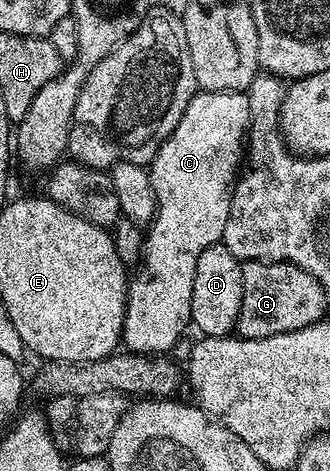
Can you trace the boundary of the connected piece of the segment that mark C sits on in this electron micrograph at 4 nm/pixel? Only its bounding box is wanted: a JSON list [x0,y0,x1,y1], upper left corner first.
[122,91,250,354]

